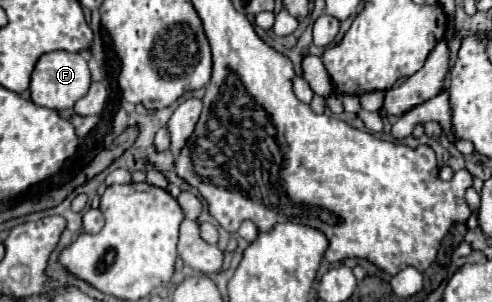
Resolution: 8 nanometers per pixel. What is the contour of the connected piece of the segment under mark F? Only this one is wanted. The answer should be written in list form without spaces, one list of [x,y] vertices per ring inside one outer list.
[[[52,51],[38,59],[32,81],[30,81],[30,93],[32,101],[40,107],[48,109],[72,109],[78,99],[82,99],[90,89],[90,69],[86,59],[80,53],[68,53],[68,51]]]

